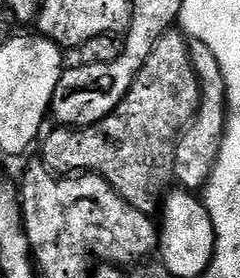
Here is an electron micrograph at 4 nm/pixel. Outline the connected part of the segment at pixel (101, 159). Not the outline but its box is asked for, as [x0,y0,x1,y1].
[42,29,200,216]

